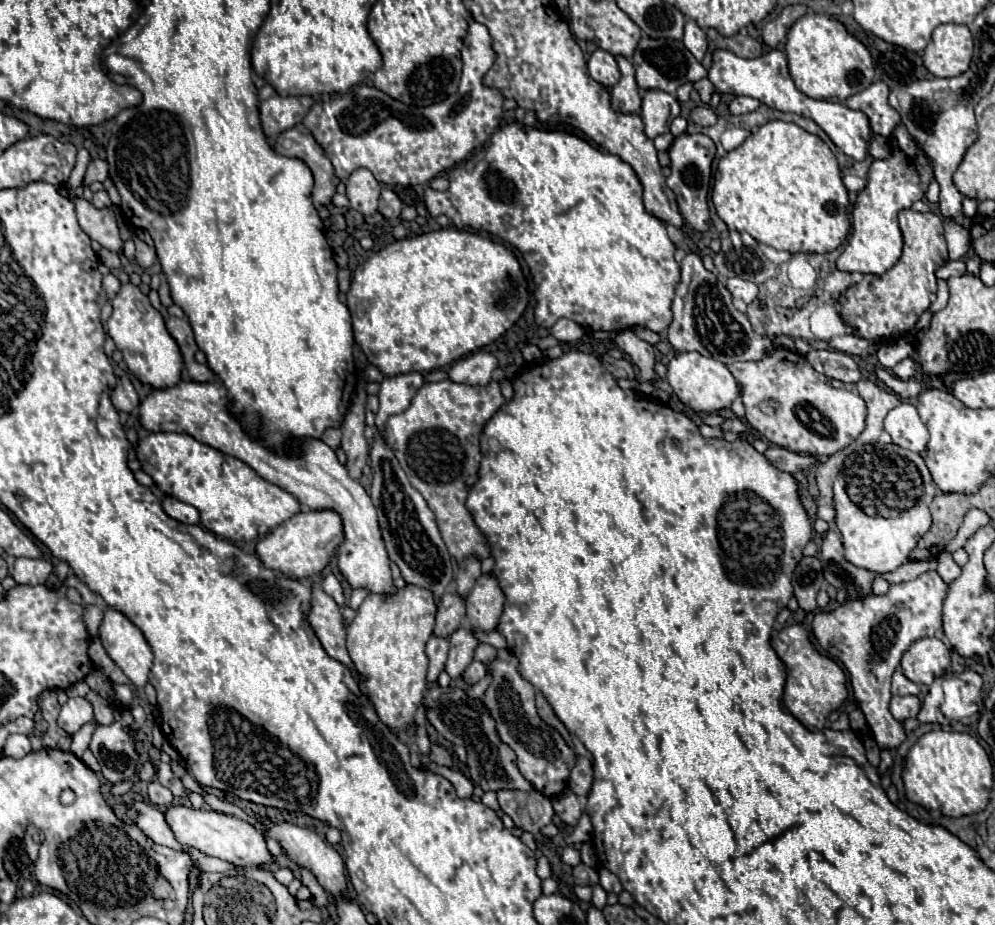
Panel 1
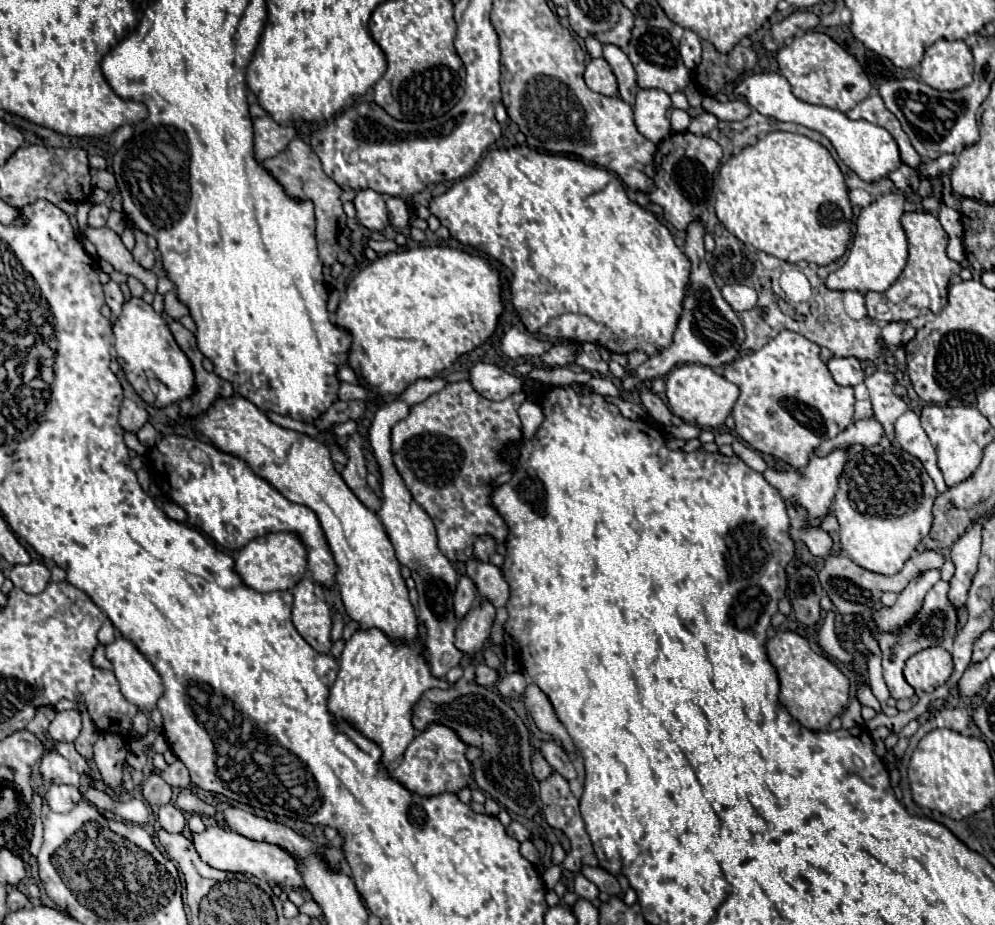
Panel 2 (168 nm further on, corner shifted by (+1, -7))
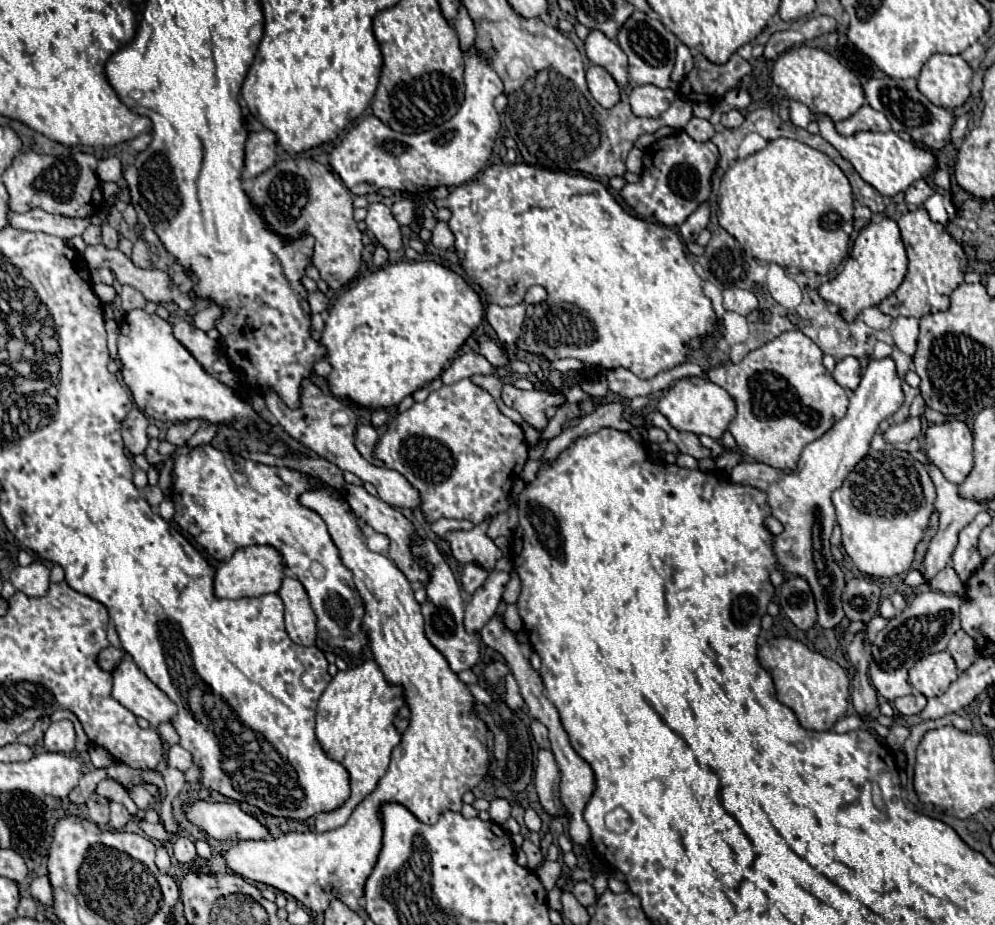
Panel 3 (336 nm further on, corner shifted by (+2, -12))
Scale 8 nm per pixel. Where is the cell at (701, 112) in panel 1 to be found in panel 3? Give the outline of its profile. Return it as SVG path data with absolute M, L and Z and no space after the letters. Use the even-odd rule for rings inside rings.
M692 117L688 121L688 125L684 127L684 131L694 139L694 141L710 141L712 135L714 135L714 127L708 119L698 119L698 117Z

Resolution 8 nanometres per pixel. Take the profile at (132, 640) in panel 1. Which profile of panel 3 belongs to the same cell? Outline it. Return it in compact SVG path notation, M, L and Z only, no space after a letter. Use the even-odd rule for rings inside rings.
M124 659L114 669L114 699L130 709L134 715L144 717L150 727L158 727L160 723L170 723L178 713L178 707L170 697L160 691L138 667L132 659Z

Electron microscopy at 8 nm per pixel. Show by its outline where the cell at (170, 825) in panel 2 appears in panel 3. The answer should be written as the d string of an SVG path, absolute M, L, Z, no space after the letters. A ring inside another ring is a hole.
M184 835L176 837L172 847L174 847L174 857L178 859L178 863L182 863L186 867L192 867L196 863L196 859L198 859L196 847L194 847L194 843L188 837L184 837Z

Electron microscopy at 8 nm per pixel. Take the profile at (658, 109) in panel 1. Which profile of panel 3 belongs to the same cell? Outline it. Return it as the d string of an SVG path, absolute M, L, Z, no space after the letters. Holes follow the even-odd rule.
M644 85L644 87L634 87L628 95L632 113L638 117L660 117L672 101L676 99L676 91L672 89L660 89L654 85Z

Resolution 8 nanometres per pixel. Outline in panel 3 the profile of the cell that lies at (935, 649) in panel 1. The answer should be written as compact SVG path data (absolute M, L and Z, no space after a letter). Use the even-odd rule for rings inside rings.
M946 651L932 653L922 657L912 669L910 669L910 685L916 687L922 695L936 697L948 689L952 681L958 677L956 663L952 657L948 657Z

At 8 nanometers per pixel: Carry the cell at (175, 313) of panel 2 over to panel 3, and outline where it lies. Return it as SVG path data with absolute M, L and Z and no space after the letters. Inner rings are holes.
M214 303L214 305L202 309L202 311L198 311L198 313L194 315L194 327L202 329L202 331L214 329L214 327L216 327L216 321L218 321L218 317L220 317L222 313L224 313L224 307L220 307L220 305Z

